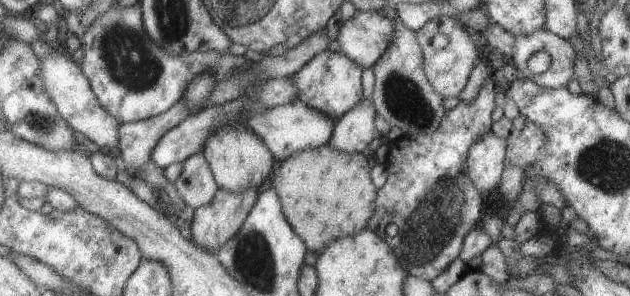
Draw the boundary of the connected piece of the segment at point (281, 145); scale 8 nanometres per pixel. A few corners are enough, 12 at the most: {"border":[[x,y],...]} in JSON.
{"border":[[247,95],[190,113],[157,140],[164,169],[245,124],[278,162],[327,145],[334,122],[299,99]]}

